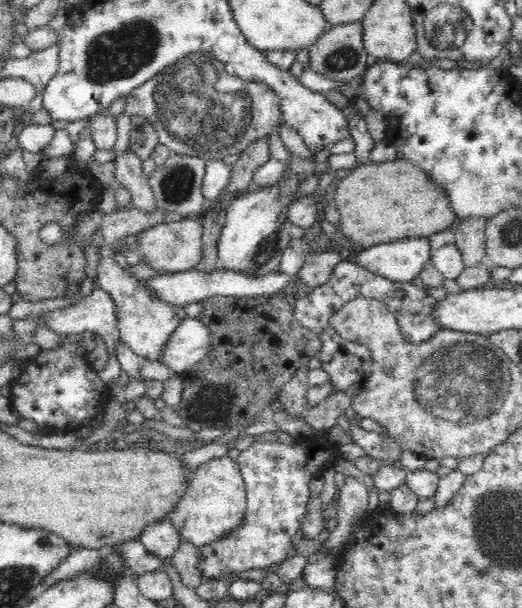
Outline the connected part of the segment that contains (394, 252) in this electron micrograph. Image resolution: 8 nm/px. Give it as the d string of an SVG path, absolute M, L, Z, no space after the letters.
M428 238L394 239L356 251L354 262L374 275L412 282L431 258L431 250Z

